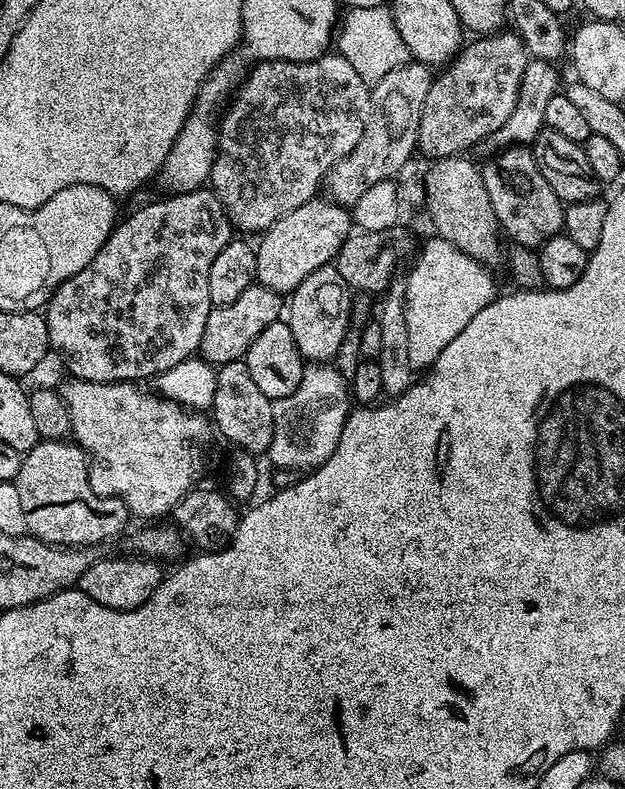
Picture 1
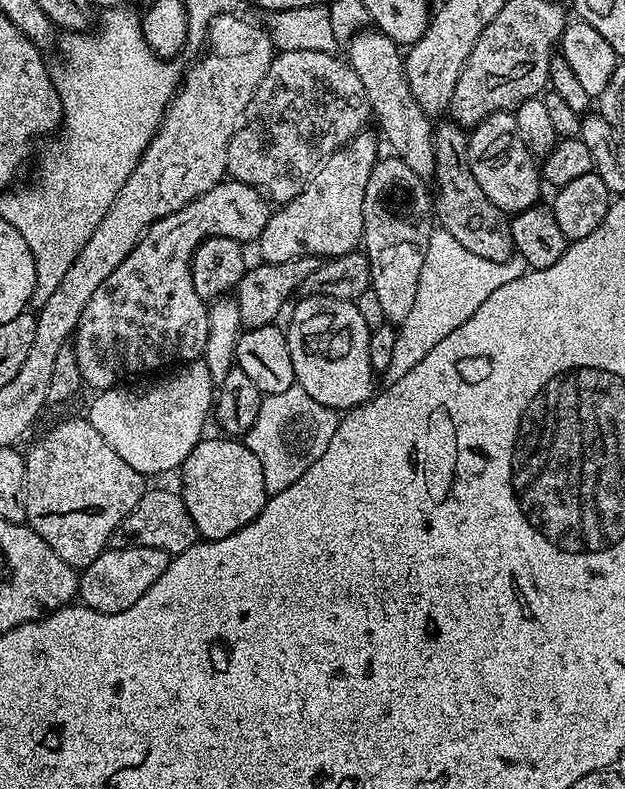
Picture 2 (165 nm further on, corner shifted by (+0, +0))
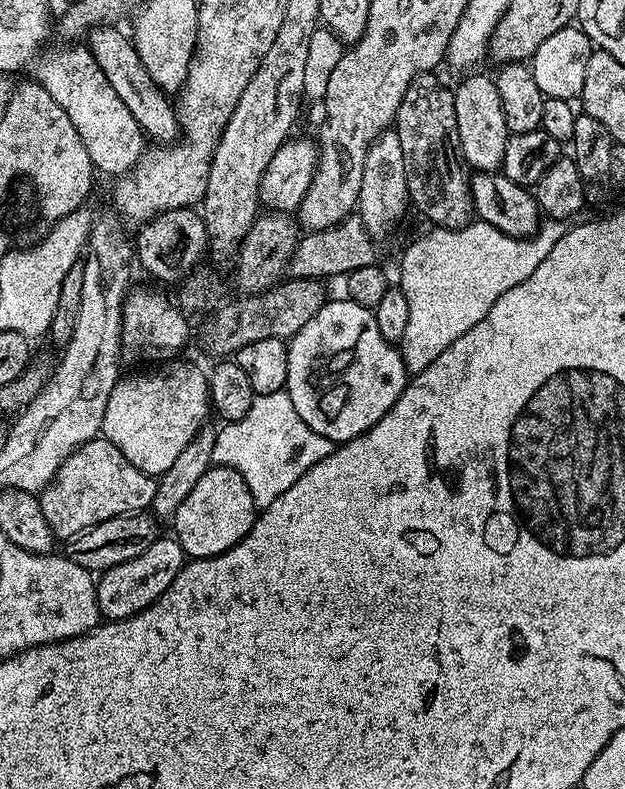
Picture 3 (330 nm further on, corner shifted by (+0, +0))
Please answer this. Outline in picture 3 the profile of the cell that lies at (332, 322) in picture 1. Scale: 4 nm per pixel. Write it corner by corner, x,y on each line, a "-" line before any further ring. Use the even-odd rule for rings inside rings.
341,298
341,300
329,299
287,341
288,365
286,366
286,391
290,402
294,402
294,410
302,417
302,422
310,426
322,438
330,438
333,445
345,444
347,440
358,438
370,426
374,426
398,402
398,398
404,393
404,387
408,385
410,374
400,357
397,345
386,342
378,331
378,322
373,309
358,306
353,300

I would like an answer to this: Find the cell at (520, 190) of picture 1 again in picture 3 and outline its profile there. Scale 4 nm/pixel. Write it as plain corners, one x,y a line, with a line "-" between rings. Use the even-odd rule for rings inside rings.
468,74
460,85
455,85
454,114
458,118
460,154
469,169
476,172
500,172
504,167
506,142
510,135
506,114
502,114
502,98
495,79
489,76

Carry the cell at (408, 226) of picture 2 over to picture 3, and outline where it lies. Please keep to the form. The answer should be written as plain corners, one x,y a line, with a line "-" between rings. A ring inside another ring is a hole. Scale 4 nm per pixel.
394,130
383,132
366,154
366,162
362,166
362,186
360,187
360,203
358,215
373,238
381,238
387,232
392,232
400,224
400,219
410,212
408,187
406,186
406,161
402,159
402,145
398,143
398,134

